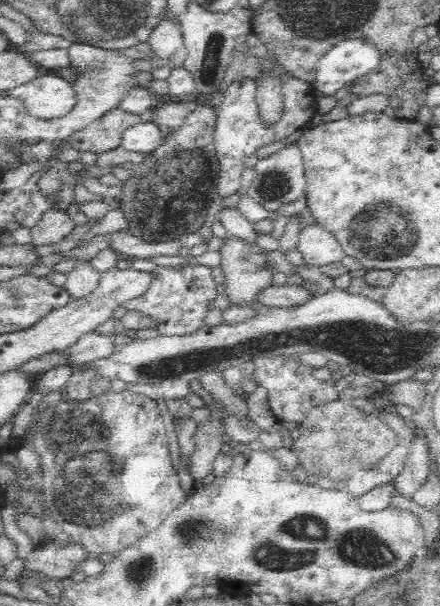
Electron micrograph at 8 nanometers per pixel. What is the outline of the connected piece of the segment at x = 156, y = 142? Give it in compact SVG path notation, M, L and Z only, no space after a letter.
M152 120L139 122L123 131L120 145L127 151L152 152L163 143L165 133Z

